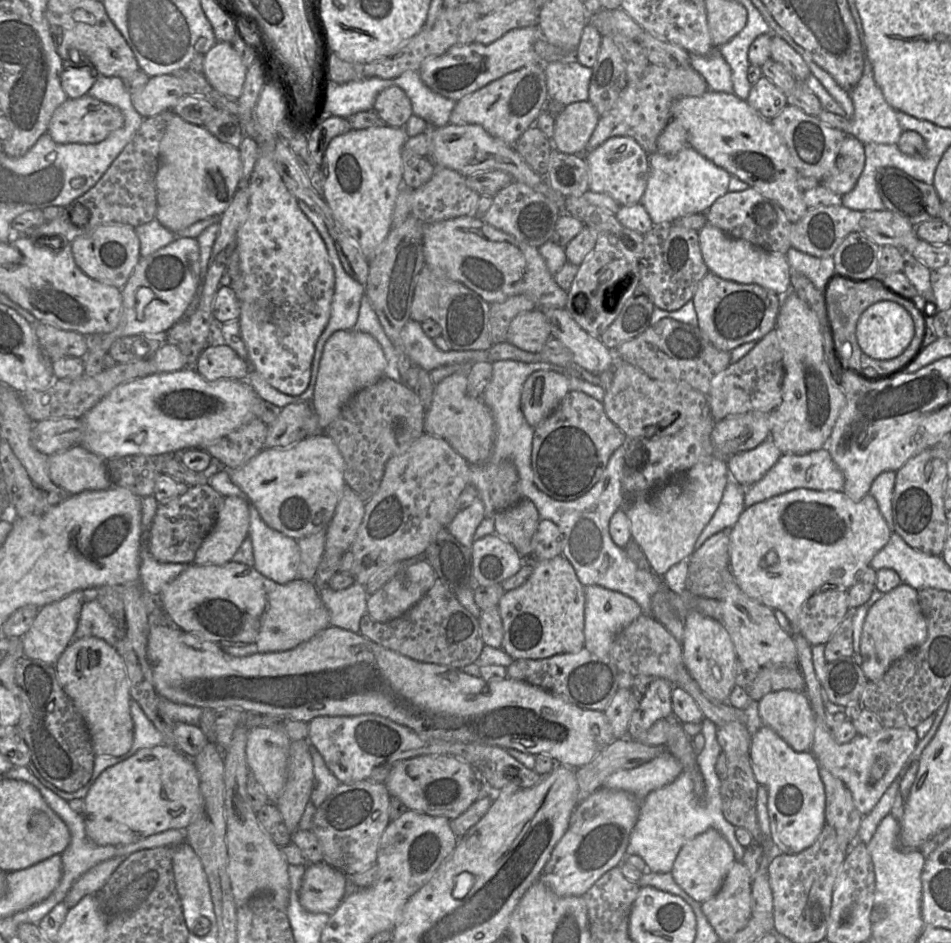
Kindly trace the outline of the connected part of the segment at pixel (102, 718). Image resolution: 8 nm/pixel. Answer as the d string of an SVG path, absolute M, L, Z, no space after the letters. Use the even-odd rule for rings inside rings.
M97 637L74 639L54 665L56 677L84 720L96 756L122 756L133 743L130 681L123 657Z

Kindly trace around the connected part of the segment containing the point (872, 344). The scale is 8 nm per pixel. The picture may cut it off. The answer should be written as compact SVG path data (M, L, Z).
M879 301L870 305L860 316L856 326L856 339L862 352L876 360L889 360L899 356L910 344L915 333L913 319L901 305L892 301Z

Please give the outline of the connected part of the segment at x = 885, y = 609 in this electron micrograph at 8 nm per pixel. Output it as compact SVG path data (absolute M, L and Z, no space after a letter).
M900 584L884 593L867 612L865 617L859 653L862 656L861 669L869 681L877 681L896 660L911 649L920 646L927 638L927 623L922 614L918 591L907 584Z

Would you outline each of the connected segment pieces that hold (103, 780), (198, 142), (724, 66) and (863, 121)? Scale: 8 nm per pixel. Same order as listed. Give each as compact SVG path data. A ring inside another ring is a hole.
M161 744L142 748L126 760L105 769L84 797L86 834L98 845L126 845L169 829L185 830L200 805L200 781L193 759L177 748Z
M173 113L159 147L156 173L156 220L178 233L206 218L220 218L241 186L242 163L239 150L220 142L204 126L184 121Z
M719 49L708 55L690 55L690 63L705 79L709 90L733 93L731 68Z
M867 60L860 81L849 95L853 102L854 114L848 120L848 127L844 132L854 136L862 144L896 144L903 132L897 119L897 111L885 100L881 89L874 80L871 64Z

